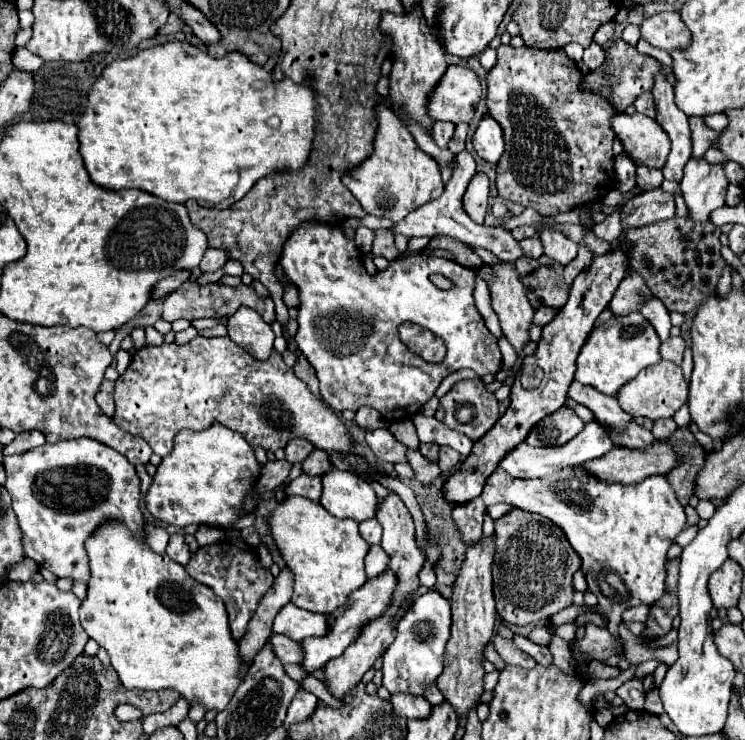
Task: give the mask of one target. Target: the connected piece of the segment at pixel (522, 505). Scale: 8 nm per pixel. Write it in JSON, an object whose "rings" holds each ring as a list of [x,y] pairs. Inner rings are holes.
{"rings":[[[582,466],[566,468],[556,480],[522,480],[512,478],[502,468],[486,480],[480,498],[486,506],[506,502],[520,510],[542,514],[558,524],[568,536],[572,548],[582,558],[588,588],[598,596],[598,606],[608,618],[620,618],[628,606],[652,606],[664,596],[668,548],[674,538],[686,528],[684,506],[678,502],[674,490],[664,476],[650,476],[638,484],[608,484],[582,472]],[[600,572],[614,572],[622,578],[628,598],[610,600],[602,594],[598,576]]]}

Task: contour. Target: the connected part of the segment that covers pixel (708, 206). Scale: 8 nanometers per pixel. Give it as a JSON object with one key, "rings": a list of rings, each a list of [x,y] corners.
{"rings":[[[690,158],[684,166],[684,178],[680,182],[682,196],[688,206],[688,220],[704,224],[710,220],[710,212],[724,206],[728,178],[720,164],[708,164],[706,160]]]}

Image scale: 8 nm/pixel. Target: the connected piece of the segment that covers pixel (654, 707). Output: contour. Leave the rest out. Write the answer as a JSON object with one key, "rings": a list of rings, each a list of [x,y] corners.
{"rings":[[[652,688],[650,692],[646,692],[646,704],[644,708],[656,716],[660,716],[664,712],[662,708],[662,702],[660,702],[660,696],[658,696],[658,688]]]}

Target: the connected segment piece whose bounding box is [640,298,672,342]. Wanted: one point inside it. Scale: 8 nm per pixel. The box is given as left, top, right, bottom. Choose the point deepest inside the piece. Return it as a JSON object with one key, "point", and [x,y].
{"point":[659,317]}

